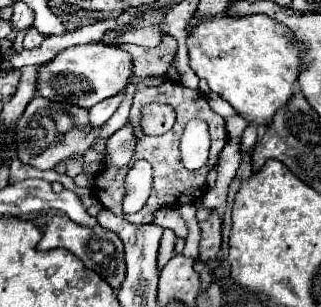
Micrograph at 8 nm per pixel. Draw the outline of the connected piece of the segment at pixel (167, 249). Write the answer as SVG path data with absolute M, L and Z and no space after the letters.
M163 230L163 238L160 240L157 257L159 273L161 272L163 266L165 266L165 264L176 254L175 240L177 240L177 236L173 234L173 230Z

